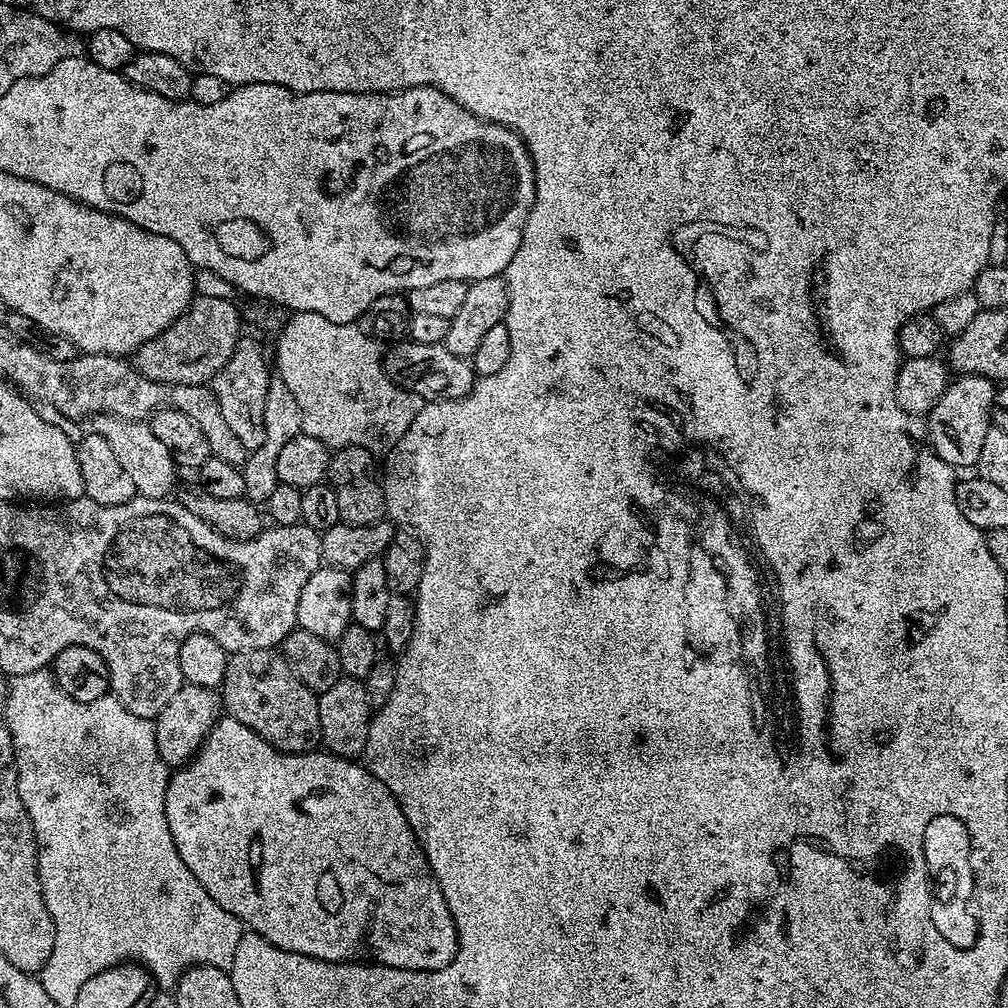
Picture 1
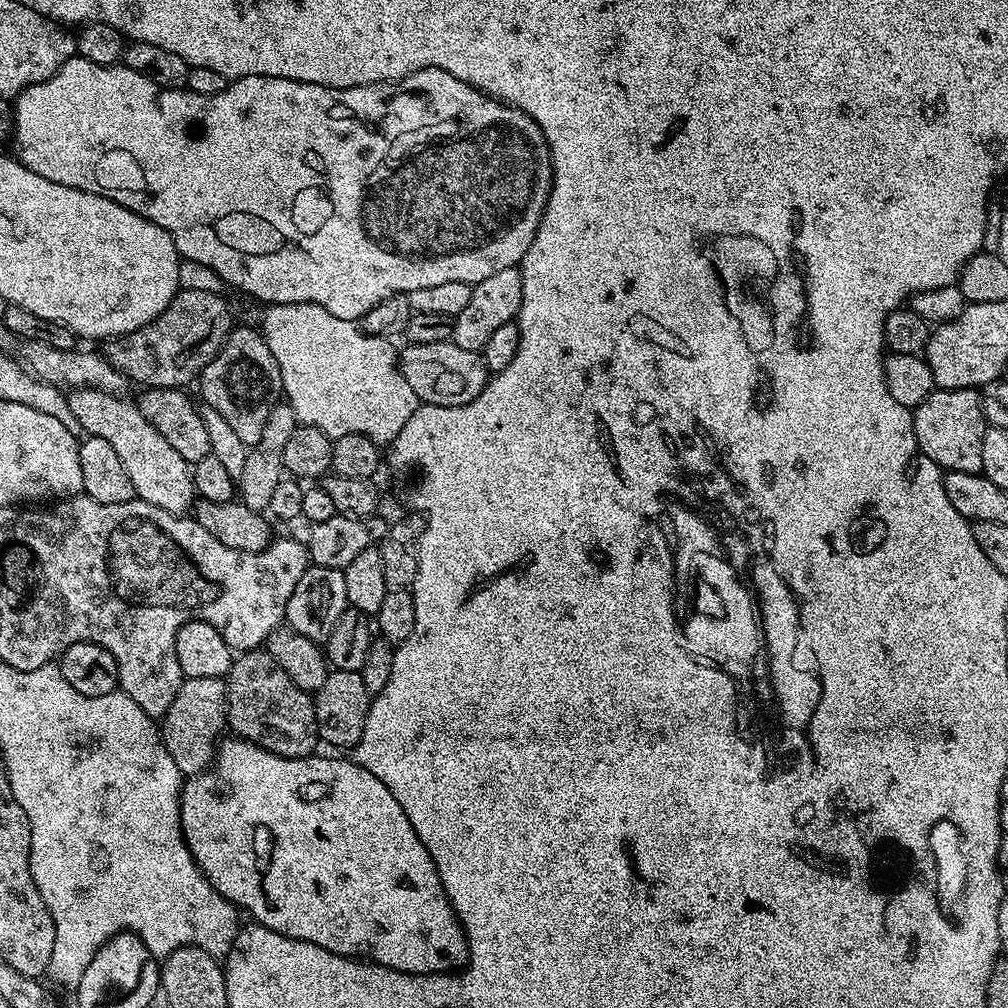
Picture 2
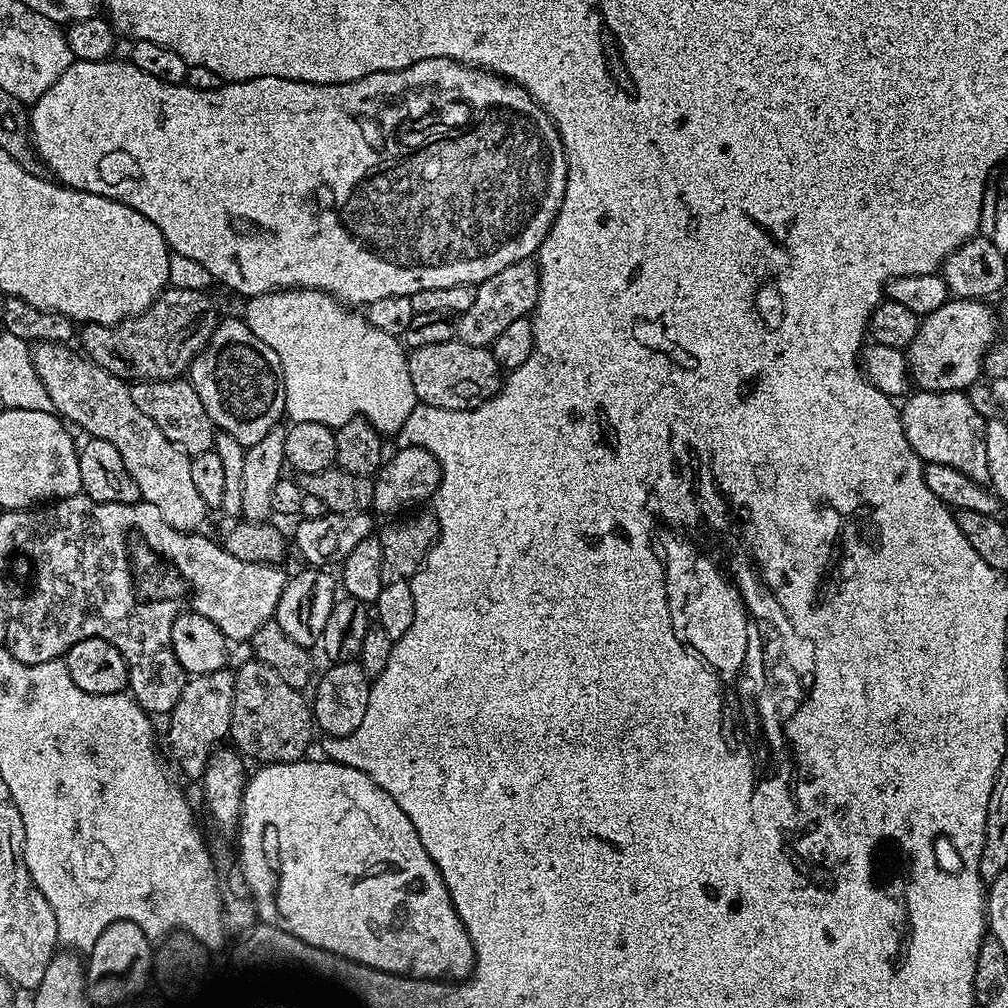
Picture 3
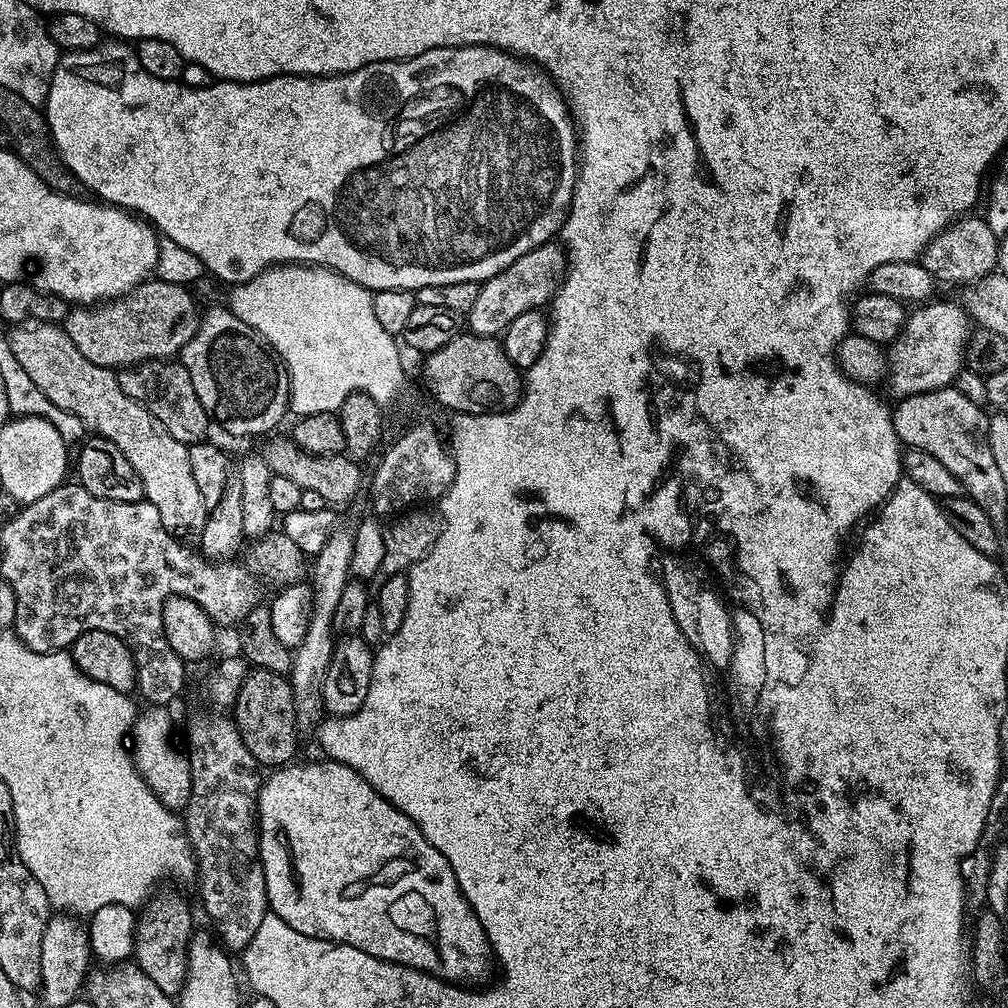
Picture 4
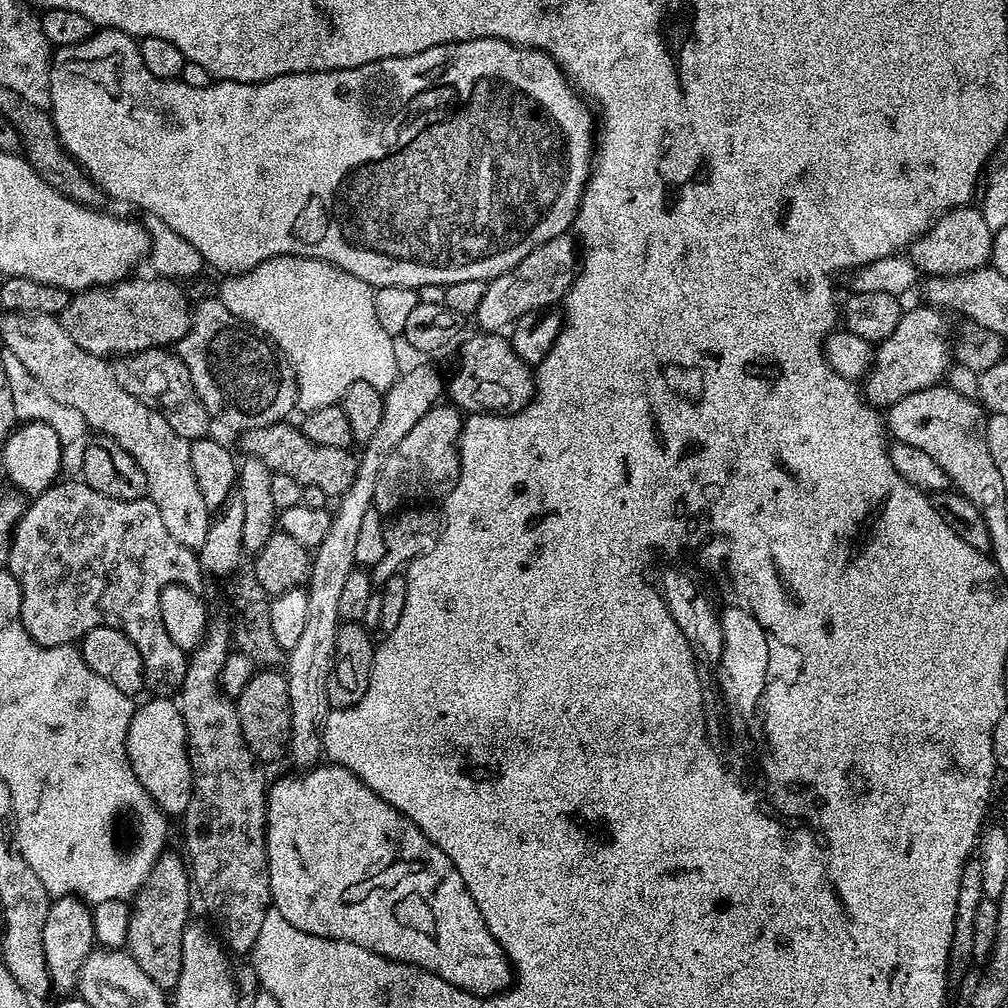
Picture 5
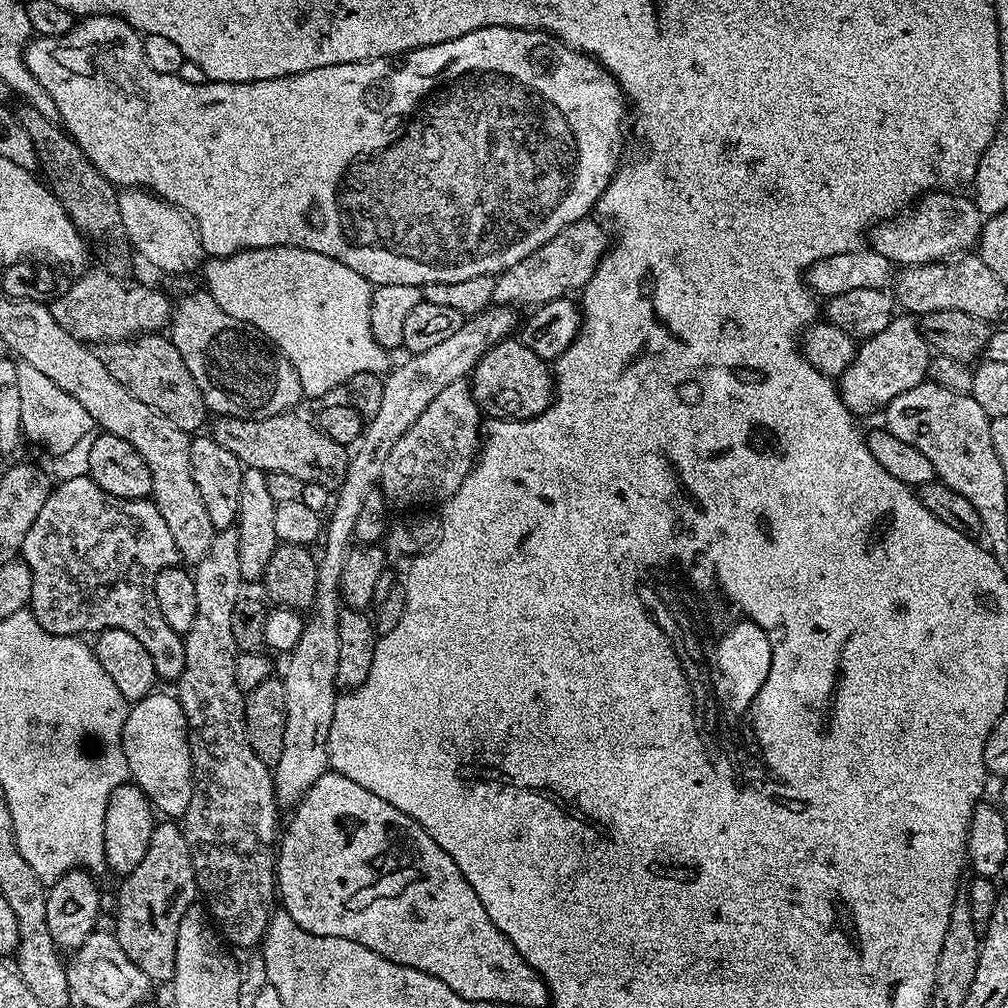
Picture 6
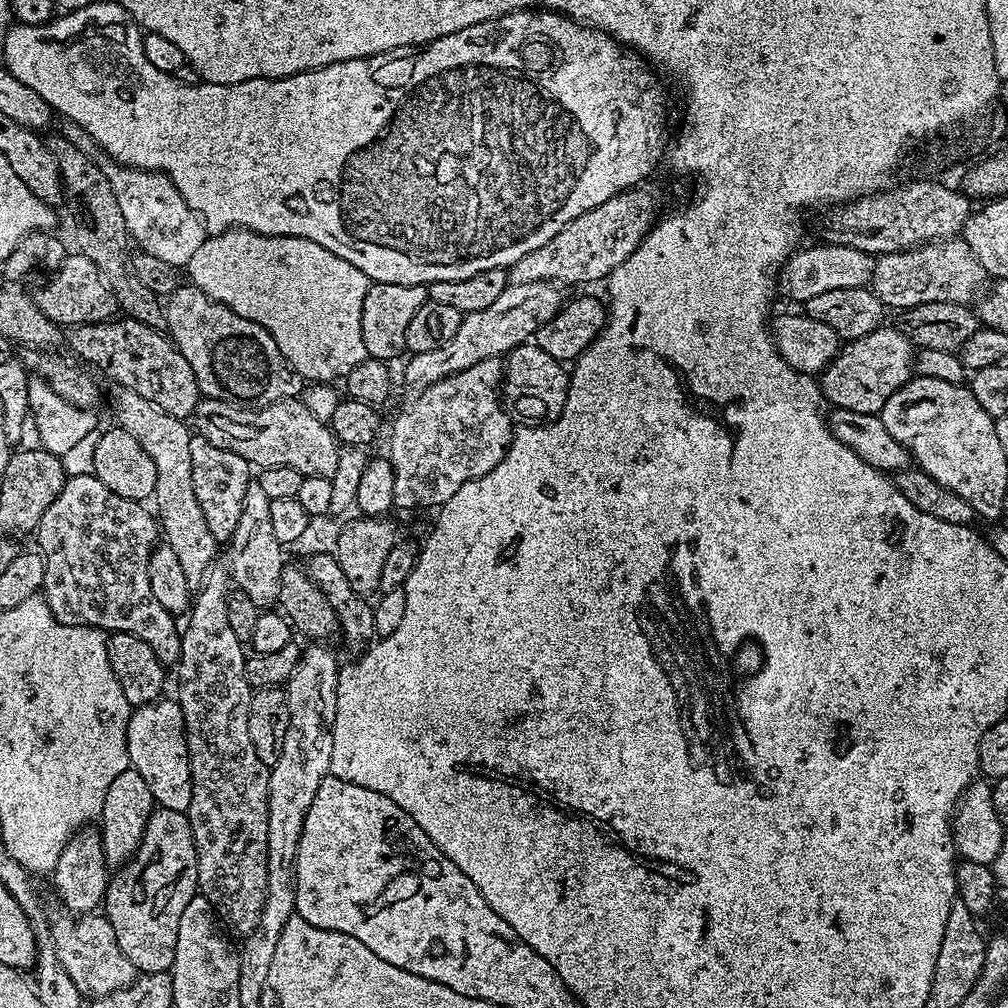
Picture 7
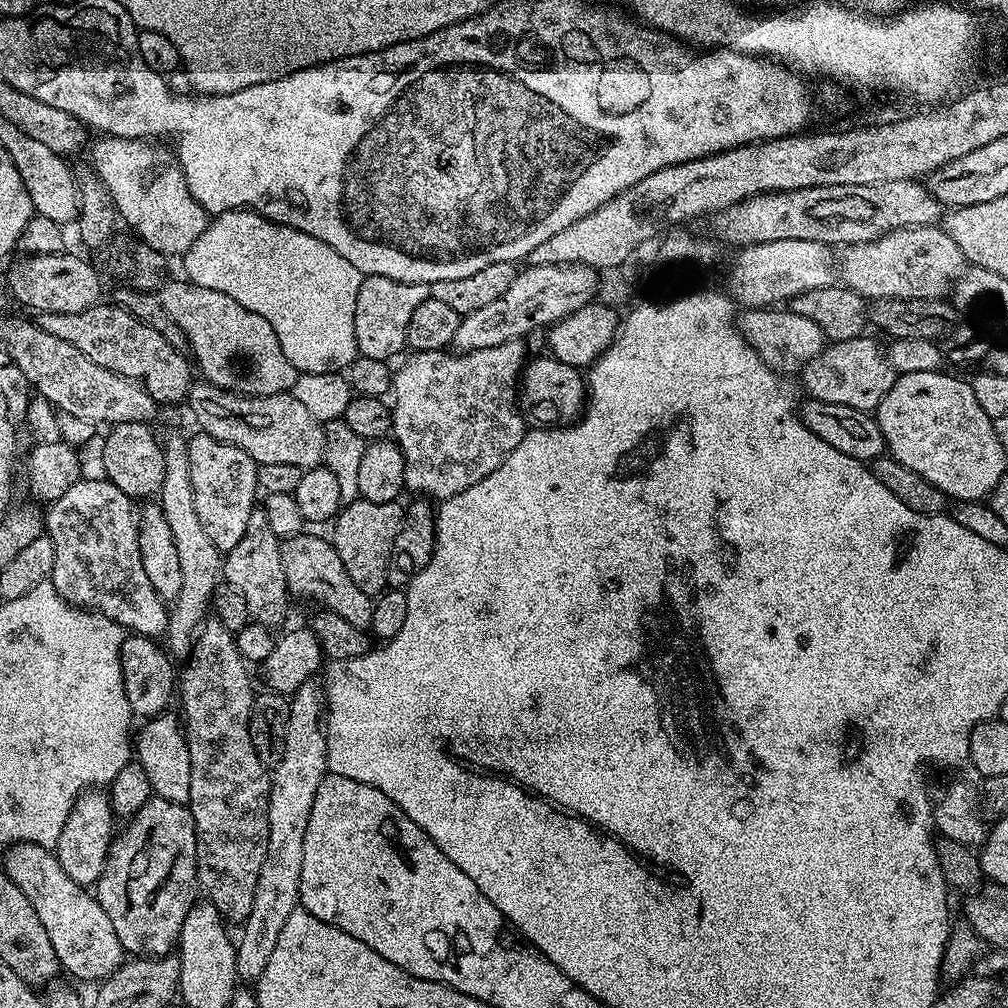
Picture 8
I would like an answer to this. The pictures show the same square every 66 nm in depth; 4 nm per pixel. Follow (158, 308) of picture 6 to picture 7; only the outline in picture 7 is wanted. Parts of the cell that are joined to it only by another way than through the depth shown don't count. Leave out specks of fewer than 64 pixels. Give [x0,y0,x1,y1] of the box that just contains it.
[31,254,118,326]

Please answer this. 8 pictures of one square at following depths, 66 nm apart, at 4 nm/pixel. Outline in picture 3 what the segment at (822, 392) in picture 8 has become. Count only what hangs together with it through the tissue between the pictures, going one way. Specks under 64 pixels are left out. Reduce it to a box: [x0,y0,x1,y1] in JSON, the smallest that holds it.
[906,298,998,392]

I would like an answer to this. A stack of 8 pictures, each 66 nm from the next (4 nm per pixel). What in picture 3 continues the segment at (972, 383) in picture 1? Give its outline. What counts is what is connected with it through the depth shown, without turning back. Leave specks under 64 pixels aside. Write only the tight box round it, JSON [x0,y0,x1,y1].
[900,390,990,483]

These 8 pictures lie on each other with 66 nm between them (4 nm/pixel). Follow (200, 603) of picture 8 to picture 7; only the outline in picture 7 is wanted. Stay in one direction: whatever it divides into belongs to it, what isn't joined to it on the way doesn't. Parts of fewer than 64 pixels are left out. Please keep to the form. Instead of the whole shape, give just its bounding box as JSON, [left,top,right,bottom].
[112,387,218,586]

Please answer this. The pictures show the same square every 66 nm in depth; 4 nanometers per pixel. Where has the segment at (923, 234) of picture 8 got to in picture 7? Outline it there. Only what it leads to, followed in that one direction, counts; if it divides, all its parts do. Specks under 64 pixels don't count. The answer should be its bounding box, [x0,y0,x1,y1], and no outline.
[870,238,986,310]

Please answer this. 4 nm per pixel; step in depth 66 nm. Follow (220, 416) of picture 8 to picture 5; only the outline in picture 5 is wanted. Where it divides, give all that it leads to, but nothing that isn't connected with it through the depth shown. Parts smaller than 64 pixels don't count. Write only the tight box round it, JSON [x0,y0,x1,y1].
[243,422,357,498]

